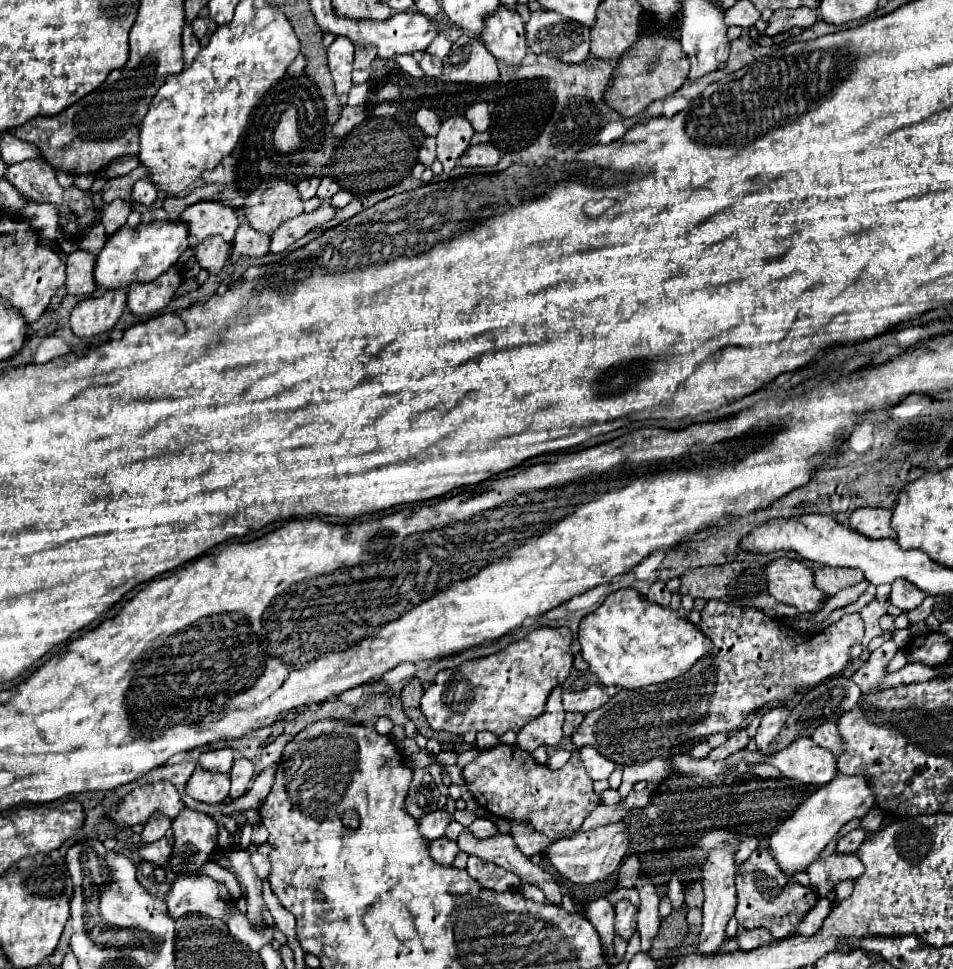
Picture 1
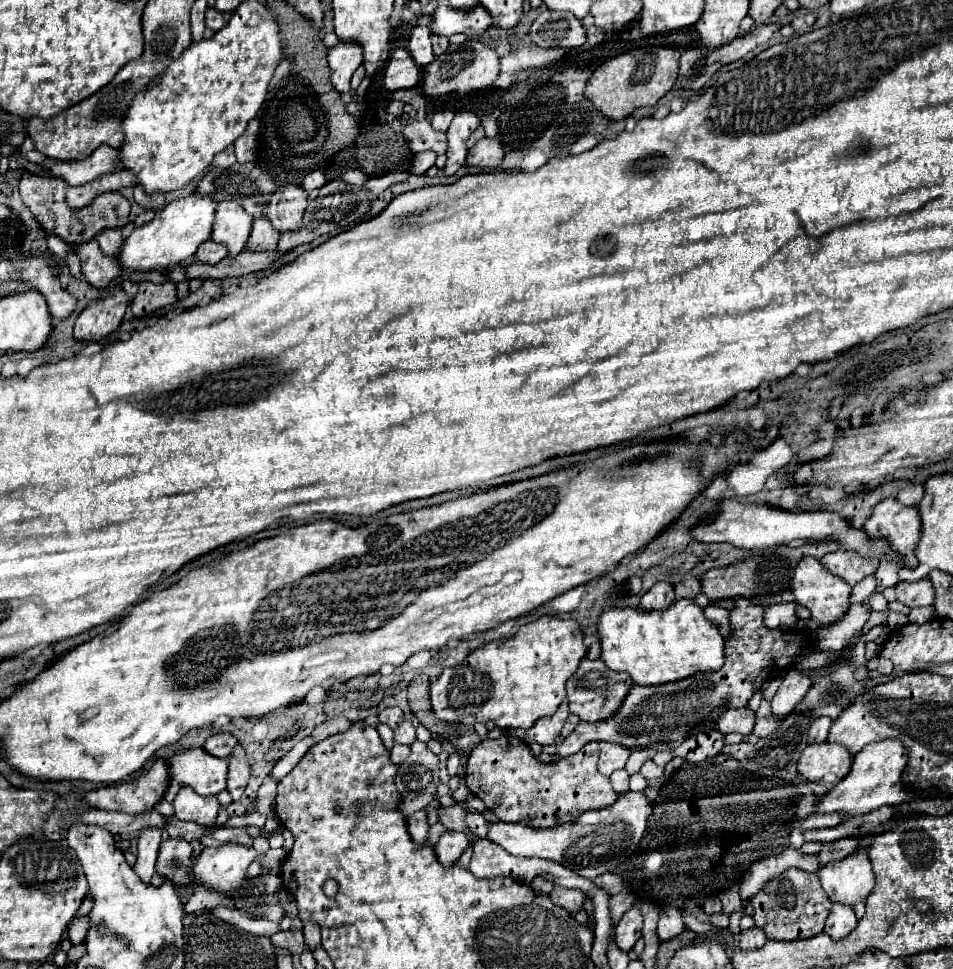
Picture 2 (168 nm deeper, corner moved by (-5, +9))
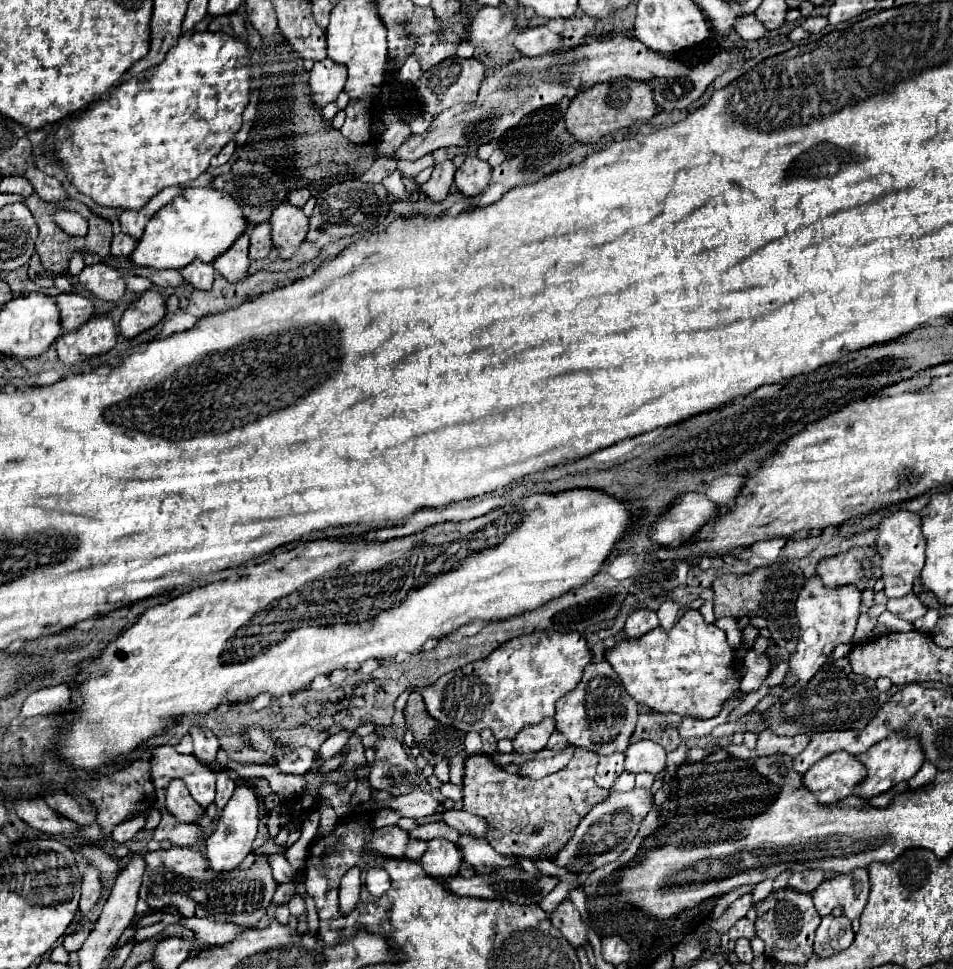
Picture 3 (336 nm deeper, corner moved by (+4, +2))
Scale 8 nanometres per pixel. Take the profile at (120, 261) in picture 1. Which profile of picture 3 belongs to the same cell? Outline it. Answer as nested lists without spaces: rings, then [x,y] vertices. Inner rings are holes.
[[[213,186],[187,188],[175,198],[175,202],[163,206],[149,220],[129,260],[137,266],[173,270],[185,268],[195,258],[203,262],[213,262],[217,256],[221,256],[221,252],[227,252],[235,244],[235,240],[247,230],[247,226],[249,222],[245,220],[241,206],[229,194]]]

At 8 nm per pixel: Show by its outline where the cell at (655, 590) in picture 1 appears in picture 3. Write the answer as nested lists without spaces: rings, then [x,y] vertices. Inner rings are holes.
[[[635,610],[625,624],[625,636],[627,638],[641,638],[643,634],[651,632],[653,628],[659,626],[657,612],[653,610]]]

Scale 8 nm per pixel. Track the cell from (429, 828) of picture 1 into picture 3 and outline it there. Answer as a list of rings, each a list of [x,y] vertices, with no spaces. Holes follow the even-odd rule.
[[[385,826],[381,830],[375,830],[369,840],[369,852],[377,852],[377,856],[393,856],[401,858],[405,852],[405,846],[409,844],[409,832],[401,830],[399,826]]]

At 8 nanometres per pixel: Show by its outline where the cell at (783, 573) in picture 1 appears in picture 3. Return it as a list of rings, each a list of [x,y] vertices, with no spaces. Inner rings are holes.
[[[809,578],[797,598],[797,620],[799,620],[799,642],[797,648],[791,652],[789,658],[789,674],[799,676],[795,688],[807,684],[813,674],[829,660],[833,648],[837,644],[849,644],[855,634],[857,618],[861,614],[861,590],[853,586],[841,588],[827,588],[823,586],[821,578]]]

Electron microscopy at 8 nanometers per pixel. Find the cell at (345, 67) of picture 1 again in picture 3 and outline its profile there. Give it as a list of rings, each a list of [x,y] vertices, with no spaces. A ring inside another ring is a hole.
[[[329,58],[315,62],[313,70],[309,72],[309,88],[311,88],[313,104],[323,108],[329,102],[335,102],[339,92],[345,86],[345,80],[347,80],[347,68],[345,66],[335,64]]]

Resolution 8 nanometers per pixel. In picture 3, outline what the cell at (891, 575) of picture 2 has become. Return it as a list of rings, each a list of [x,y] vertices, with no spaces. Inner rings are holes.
[[[901,510],[887,516],[879,524],[877,550],[883,556],[881,568],[883,568],[887,598],[903,598],[913,590],[913,582],[919,578],[921,568],[925,566],[925,538],[921,536],[921,514]]]

